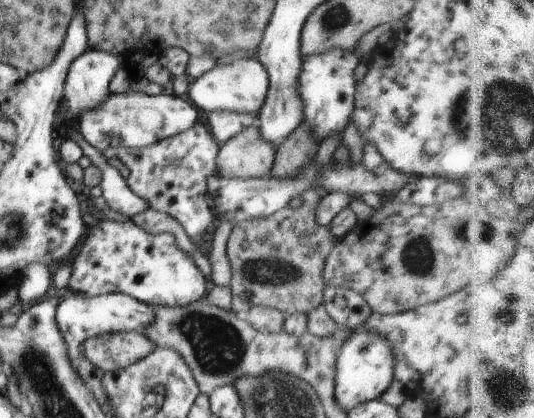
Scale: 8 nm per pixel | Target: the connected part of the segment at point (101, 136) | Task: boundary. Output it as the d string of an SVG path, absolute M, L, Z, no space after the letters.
M123 91L123 92L110 92L105 101L93 109L83 113L77 119L76 127L78 131L85 137L85 141L89 145L93 145L95 149L101 152L106 151L109 147L129 147L129 148L144 148L148 145L153 145L155 142L161 141L163 138L177 135L178 133L187 131L193 127L197 121L202 118L204 114L192 103L188 103L187 99L181 99L175 94L165 95L147 95L141 91Z

